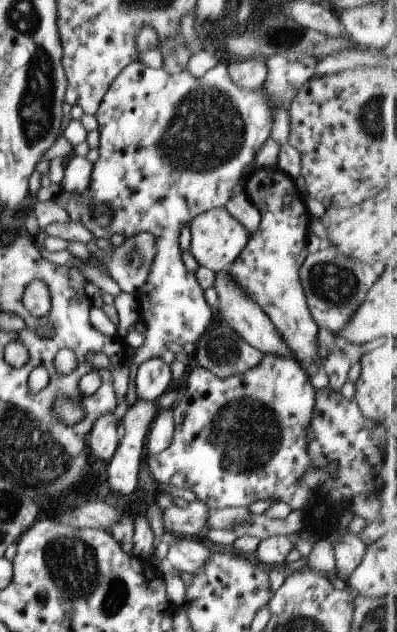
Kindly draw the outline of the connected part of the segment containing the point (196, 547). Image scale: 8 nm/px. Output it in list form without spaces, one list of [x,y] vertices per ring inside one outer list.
[[[175,536],[168,544],[165,557],[171,568],[195,575],[208,562],[210,555],[207,544],[198,542],[196,538]]]

